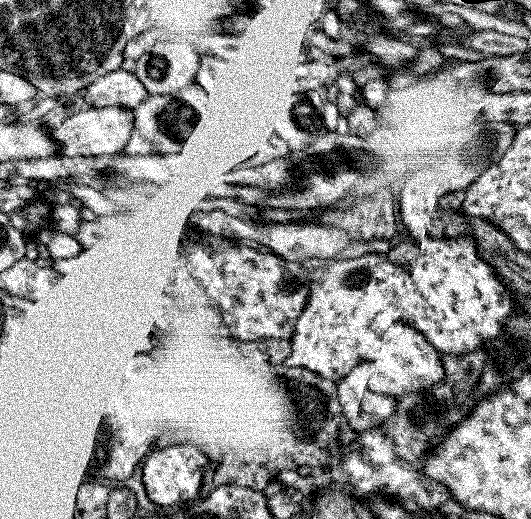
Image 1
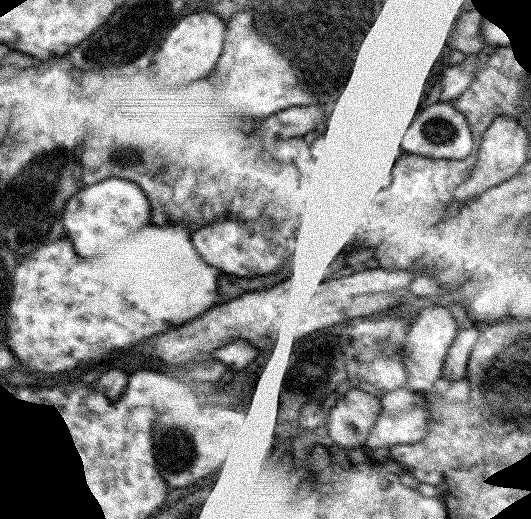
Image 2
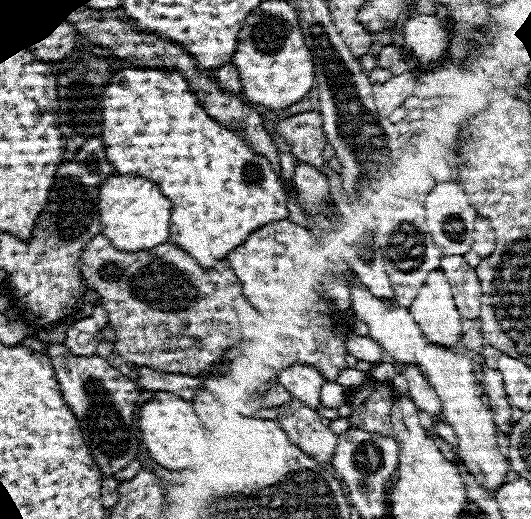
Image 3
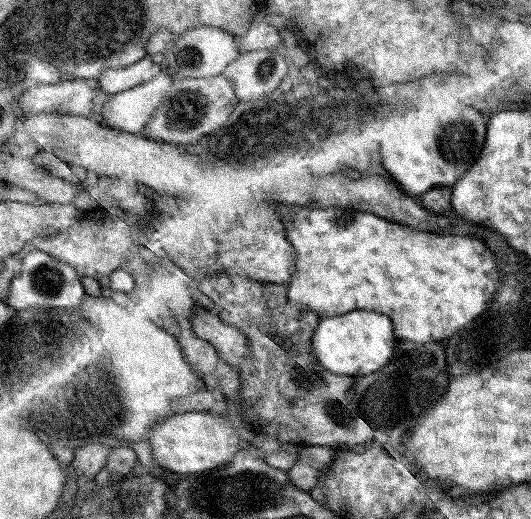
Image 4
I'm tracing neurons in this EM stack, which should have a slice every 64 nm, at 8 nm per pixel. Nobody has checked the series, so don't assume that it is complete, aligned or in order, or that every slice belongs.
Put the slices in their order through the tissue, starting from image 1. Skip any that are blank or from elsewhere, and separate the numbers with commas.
1, 3, 4, 2

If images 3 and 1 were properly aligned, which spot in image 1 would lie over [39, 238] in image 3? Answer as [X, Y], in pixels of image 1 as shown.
[426, 457]

